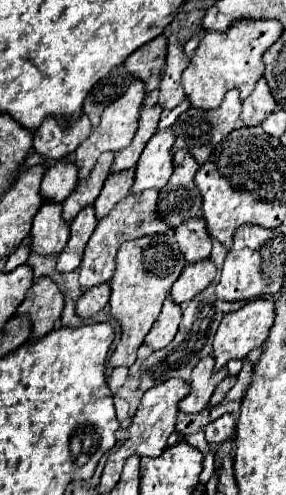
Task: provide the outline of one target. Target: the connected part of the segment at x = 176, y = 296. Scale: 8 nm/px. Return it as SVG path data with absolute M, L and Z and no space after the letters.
M208 258L194 264L186 264L184 272L172 286L172 292L168 294L168 298L182 306L188 300L192 300L200 290L204 290L214 280L214 276L216 276L216 266Z

